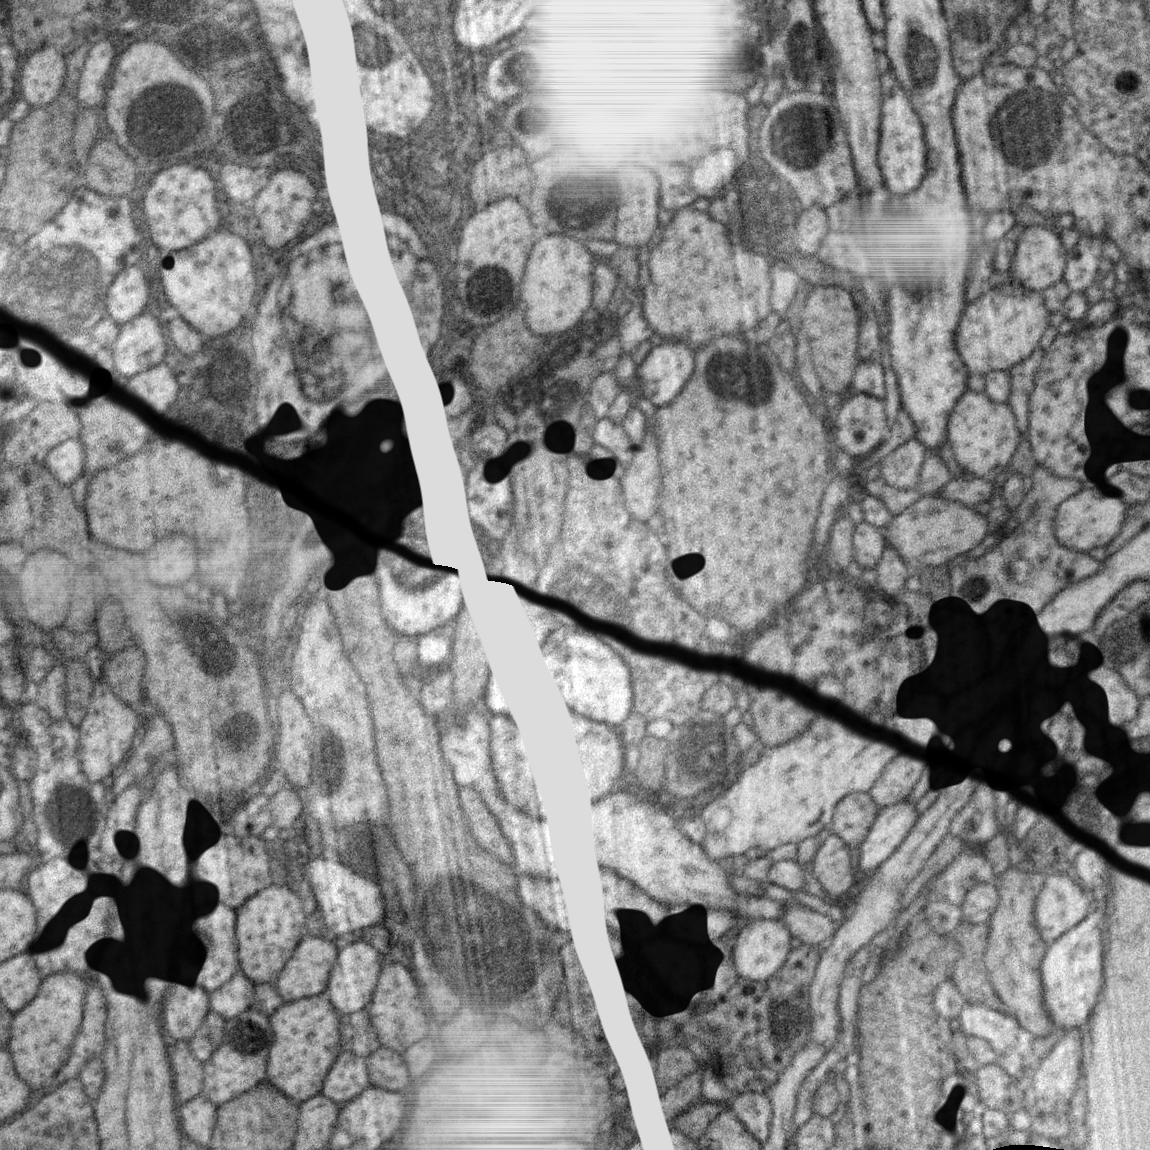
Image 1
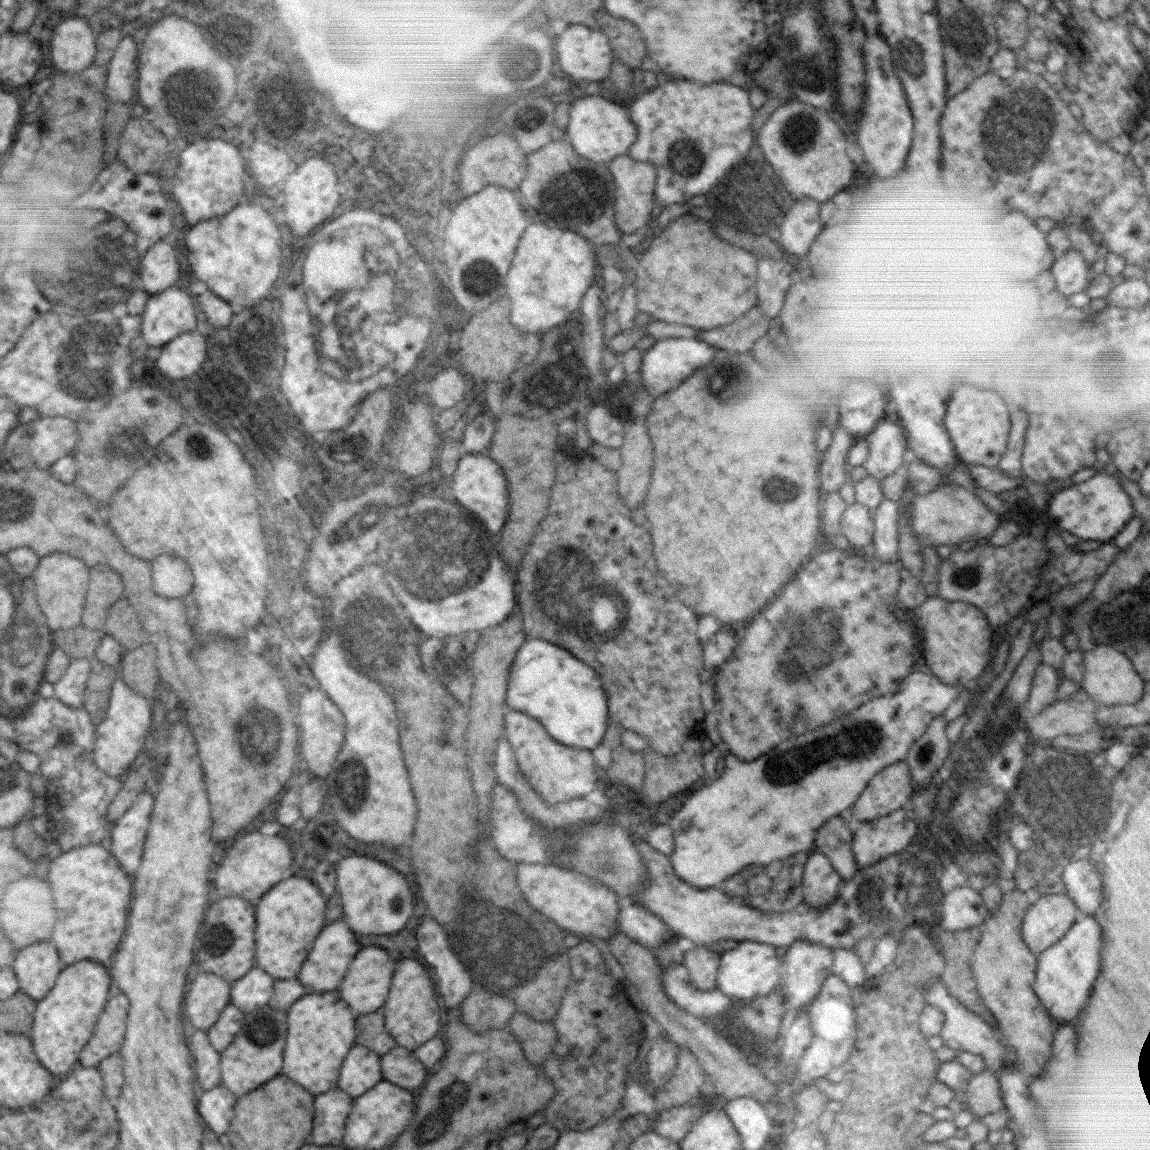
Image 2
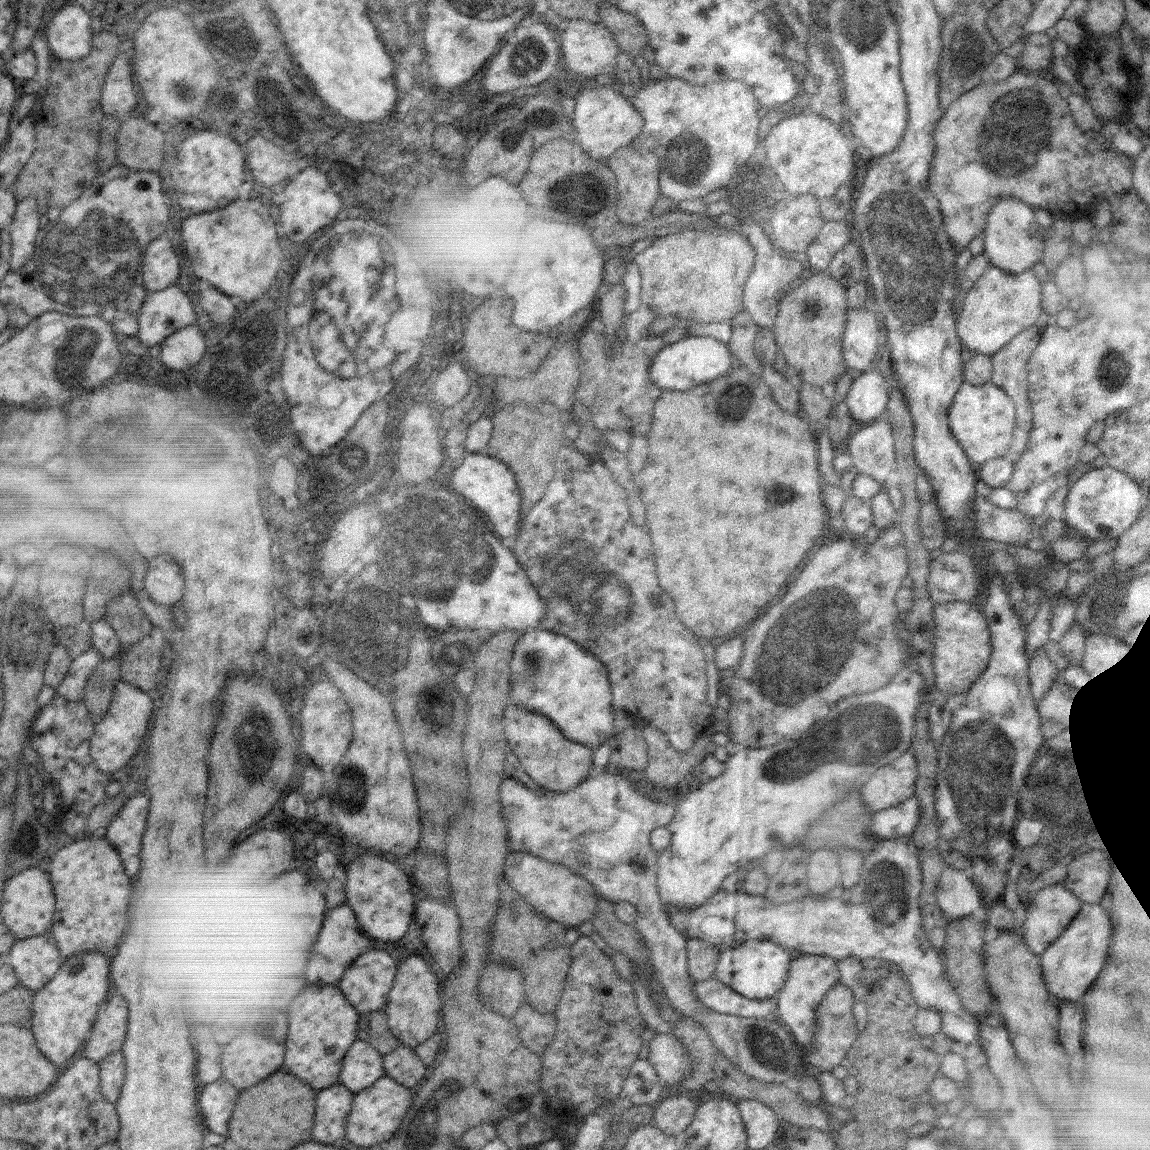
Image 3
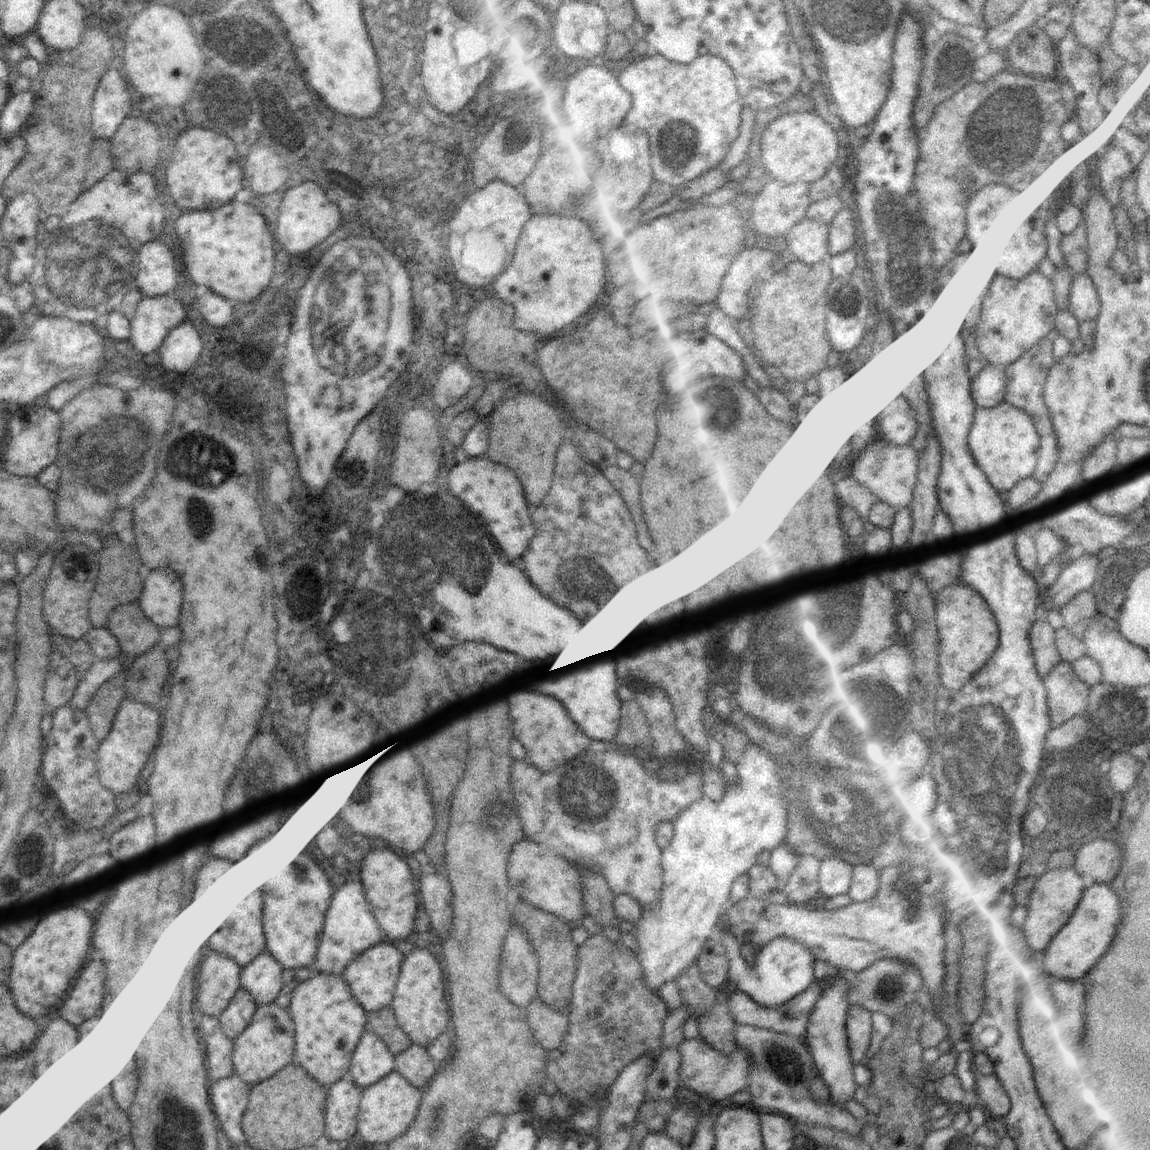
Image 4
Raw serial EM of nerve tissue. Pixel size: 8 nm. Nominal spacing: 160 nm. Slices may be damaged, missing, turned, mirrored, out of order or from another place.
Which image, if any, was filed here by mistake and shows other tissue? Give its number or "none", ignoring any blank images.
none

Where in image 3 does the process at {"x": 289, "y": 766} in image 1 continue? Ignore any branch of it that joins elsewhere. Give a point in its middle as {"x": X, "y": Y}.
{"x": 326, "y": 729}

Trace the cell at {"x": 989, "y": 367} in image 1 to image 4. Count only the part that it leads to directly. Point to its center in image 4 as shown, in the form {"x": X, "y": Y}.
{"x": 1013, "y": 316}

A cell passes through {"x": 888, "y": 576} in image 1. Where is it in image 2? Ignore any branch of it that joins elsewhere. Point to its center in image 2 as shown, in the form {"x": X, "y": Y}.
{"x": 887, "y": 527}

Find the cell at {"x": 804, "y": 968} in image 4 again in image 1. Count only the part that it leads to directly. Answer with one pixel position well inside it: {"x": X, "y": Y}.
{"x": 762, "y": 949}

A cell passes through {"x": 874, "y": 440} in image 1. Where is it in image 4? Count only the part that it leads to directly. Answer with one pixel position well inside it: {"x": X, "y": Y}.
{"x": 897, "y": 422}

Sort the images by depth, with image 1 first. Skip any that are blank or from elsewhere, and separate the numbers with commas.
1, 2, 3, 4

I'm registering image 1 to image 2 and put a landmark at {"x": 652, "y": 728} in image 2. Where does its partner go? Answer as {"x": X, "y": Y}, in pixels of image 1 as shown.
{"x": 682, "y": 699}

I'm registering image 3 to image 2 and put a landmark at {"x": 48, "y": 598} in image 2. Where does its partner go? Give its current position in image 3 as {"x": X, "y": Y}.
{"x": 48, "y": 598}

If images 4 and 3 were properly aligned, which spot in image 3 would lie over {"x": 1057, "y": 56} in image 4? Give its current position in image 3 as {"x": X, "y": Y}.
{"x": 1063, "y": 63}

